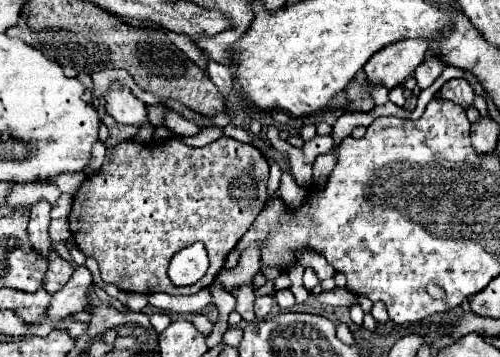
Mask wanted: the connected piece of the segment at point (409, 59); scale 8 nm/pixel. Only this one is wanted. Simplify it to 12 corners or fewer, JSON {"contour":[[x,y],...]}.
{"contour":[[403,40],[363,66],[369,84],[401,86],[425,60],[427,40]]}

